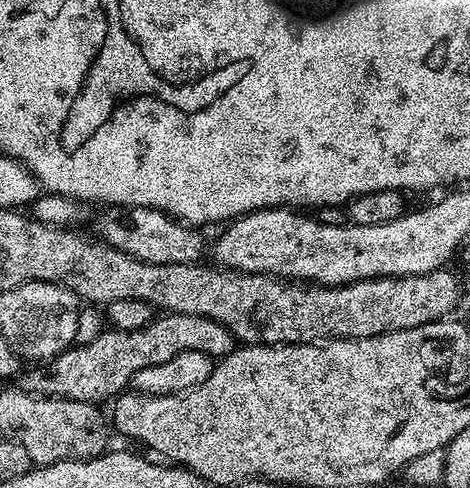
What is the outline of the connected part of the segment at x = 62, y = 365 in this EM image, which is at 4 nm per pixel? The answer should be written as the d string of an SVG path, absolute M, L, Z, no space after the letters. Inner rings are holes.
M164 313L153 318L143 329L106 329L94 337L94 341L76 343L53 359L29 366L32 368L24 376L19 376L18 387L32 395L48 395L51 399L73 399L100 405L103 399L115 400L131 384L138 369L162 365L162 361L170 361L170 357L178 357L178 353L191 351L206 353L212 360L219 361L236 350L237 346L238 341L230 329L226 329L226 325L218 325L218 321L210 321L210 317L194 317L194 313Z

